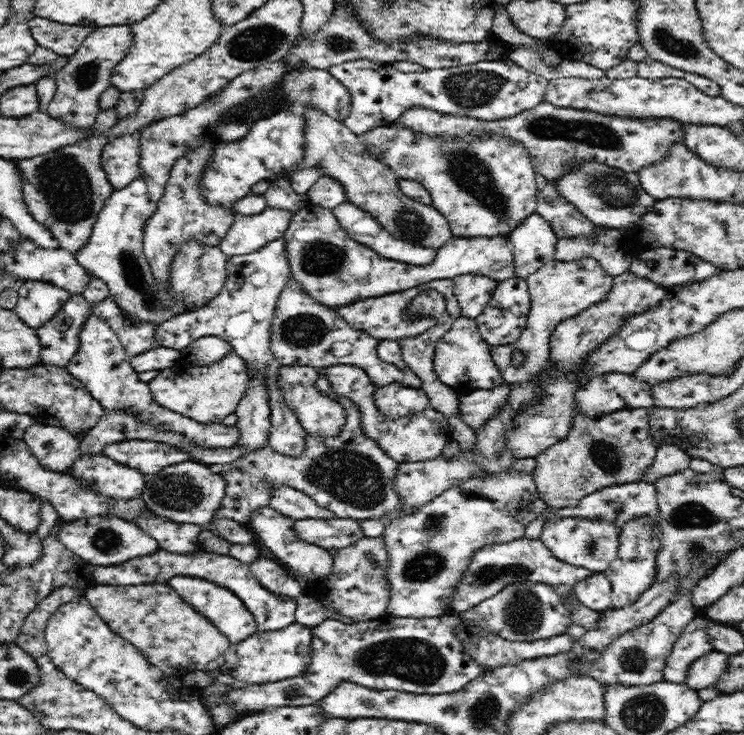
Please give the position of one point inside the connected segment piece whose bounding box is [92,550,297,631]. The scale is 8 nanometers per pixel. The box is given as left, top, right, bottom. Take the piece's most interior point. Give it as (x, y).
(272, 612)

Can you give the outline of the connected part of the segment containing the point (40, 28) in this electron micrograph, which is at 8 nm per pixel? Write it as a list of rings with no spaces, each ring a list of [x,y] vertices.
[[[30,16],[27,23],[37,46],[69,57],[82,46],[84,40],[97,27],[96,25],[64,24],[36,16]]]

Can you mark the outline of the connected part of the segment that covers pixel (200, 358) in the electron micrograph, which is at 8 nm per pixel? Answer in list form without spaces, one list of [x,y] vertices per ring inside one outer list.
[[[204,336],[191,342],[181,352],[181,356],[185,356],[192,360],[193,364],[198,367],[208,367],[210,364],[220,362],[224,356],[234,352],[233,346],[226,340],[218,336]]]

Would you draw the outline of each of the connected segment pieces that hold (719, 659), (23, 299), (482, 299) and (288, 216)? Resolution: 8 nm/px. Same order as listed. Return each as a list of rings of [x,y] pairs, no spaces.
[[[712,650],[690,666],[688,676],[686,676],[686,684],[698,691],[701,688],[714,687],[726,668],[728,668],[728,655]]]
[[[30,280],[24,281],[17,291],[19,297],[17,298],[15,312],[27,326],[35,329],[42,326],[42,324],[46,324],[46,322],[48,322],[48,320],[58,312],[58,309],[62,308],[62,306],[66,304],[66,301],[72,295],[68,291],[64,290],[64,288],[54,286],[52,283]]]
[[[458,275],[454,279],[454,295],[461,306],[461,316],[476,319],[488,306],[497,281],[484,275]]]
[[[266,207],[258,214],[235,214],[234,224],[226,232],[219,248],[228,257],[256,252],[272,240],[283,238],[293,218],[290,209]]]

